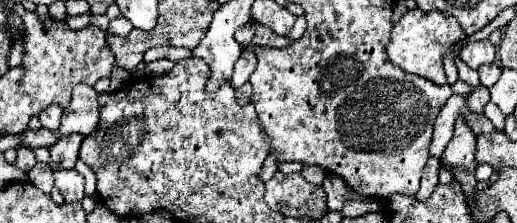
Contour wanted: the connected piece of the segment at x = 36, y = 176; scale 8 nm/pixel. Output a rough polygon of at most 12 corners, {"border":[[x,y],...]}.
{"border":[[47,164],[27,172],[33,182],[45,194],[55,186],[53,170]]}

